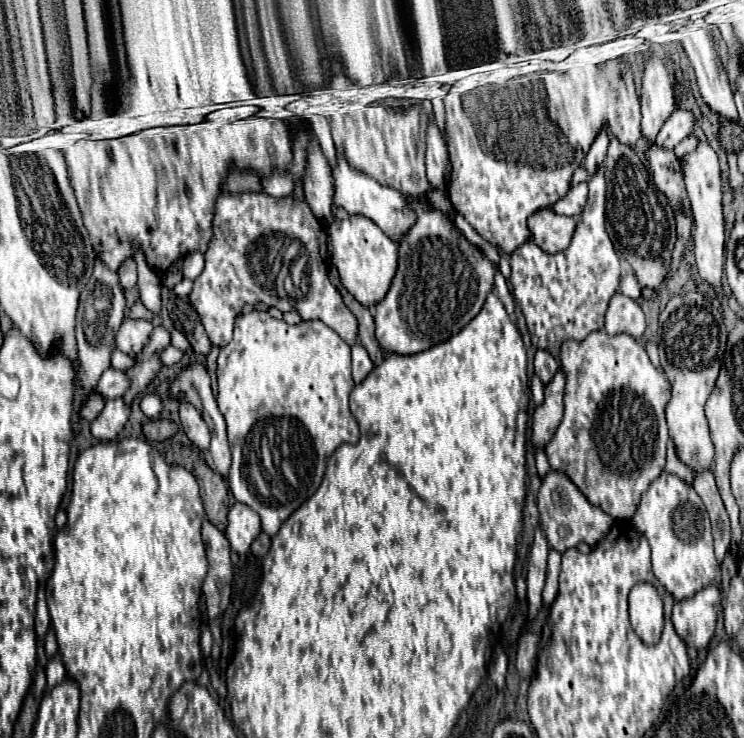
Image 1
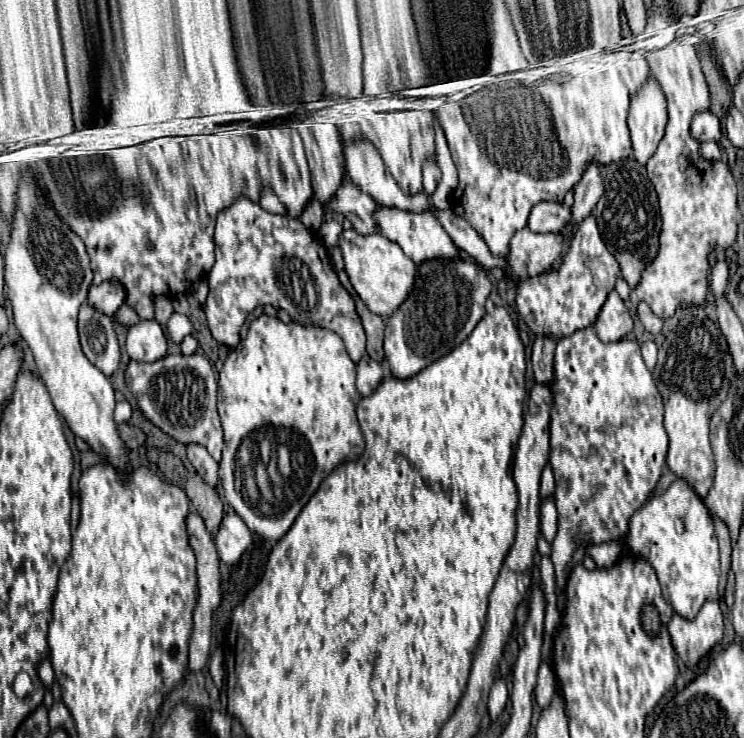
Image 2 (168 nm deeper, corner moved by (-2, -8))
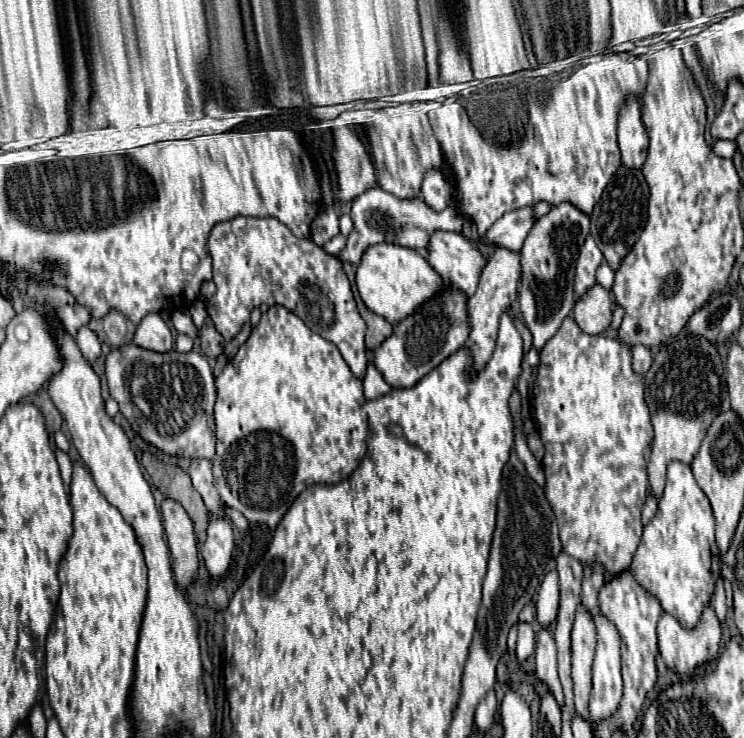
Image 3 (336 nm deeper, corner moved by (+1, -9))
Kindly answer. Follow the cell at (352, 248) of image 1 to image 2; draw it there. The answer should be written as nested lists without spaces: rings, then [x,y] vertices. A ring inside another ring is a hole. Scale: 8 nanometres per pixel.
[[[342,230],[338,242],[344,254],[348,278],[356,294],[364,300],[370,312],[382,318],[392,316],[392,312],[396,312],[396,308],[408,298],[408,292],[412,292],[418,266],[412,260],[408,260],[408,256],[396,242],[384,238],[382,234],[360,236],[354,230]]]

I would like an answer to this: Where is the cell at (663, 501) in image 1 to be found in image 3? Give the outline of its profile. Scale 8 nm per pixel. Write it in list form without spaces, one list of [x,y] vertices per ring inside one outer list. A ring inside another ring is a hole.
[[[673,461],[667,469],[667,485],[659,499],[659,509],[643,527],[643,537],[629,571],[641,581],[641,587],[649,589],[649,593],[661,601],[663,611],[673,615],[683,629],[693,629],[697,625],[715,587],[715,571],[711,571],[711,547],[715,539],[713,525],[715,519],[709,499],[699,489],[691,469]]]

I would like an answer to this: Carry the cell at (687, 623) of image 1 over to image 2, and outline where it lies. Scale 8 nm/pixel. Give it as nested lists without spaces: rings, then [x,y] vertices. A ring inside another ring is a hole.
[[[706,602],[694,620],[684,620],[682,616],[674,614],[668,622],[668,634],[676,656],[686,666],[696,666],[698,660],[722,640],[724,620],[718,602]]]

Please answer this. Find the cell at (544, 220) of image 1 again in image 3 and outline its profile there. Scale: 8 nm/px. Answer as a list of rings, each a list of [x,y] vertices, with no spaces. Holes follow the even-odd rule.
[[[499,247],[485,269],[481,271],[481,281],[473,297],[469,297],[469,321],[471,321],[471,333],[469,333],[469,345],[473,351],[473,363],[475,369],[483,369],[485,363],[489,361],[493,349],[495,349],[495,339],[497,339],[497,321],[503,311],[515,301],[517,297],[517,287],[521,281],[521,253],[511,251],[505,247]]]

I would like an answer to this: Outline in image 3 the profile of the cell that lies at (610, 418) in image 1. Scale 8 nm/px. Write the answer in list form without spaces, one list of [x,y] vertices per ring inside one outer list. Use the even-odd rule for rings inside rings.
[[[569,315],[563,325],[559,327],[559,331],[555,333],[555,337],[551,337],[547,341],[547,345],[541,349],[539,353],[539,375],[537,375],[537,385],[533,391],[533,399],[535,399],[535,417],[537,417],[537,425],[539,425],[539,435],[541,441],[545,445],[545,457],[543,457],[543,469],[545,469],[545,479],[547,479],[547,501],[555,513],[555,517],[559,519],[559,539],[561,539],[561,547],[563,553],[589,563],[589,565],[599,565],[603,567],[607,573],[617,575],[623,573],[629,565],[631,559],[637,551],[637,545],[641,541],[641,509],[647,497],[647,461],[649,461],[649,449],[651,449],[651,441],[653,441],[653,423],[649,417],[649,409],[647,403],[643,399],[643,377],[639,373],[633,371],[633,353],[631,347],[627,347],[625,343],[621,343],[619,339],[613,339],[609,335],[587,335],[581,331],[581,327],[575,323],[575,319]]]

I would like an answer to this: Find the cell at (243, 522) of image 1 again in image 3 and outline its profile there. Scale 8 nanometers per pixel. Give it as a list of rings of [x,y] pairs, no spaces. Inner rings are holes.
[[[227,517],[211,519],[207,529],[207,541],[203,543],[203,559],[213,577],[219,577],[227,571],[235,549],[233,523]]]

